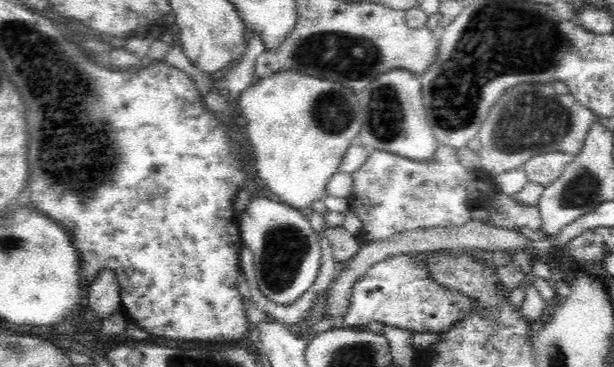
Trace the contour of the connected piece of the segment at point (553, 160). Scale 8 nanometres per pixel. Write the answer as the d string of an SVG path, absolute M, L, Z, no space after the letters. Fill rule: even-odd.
M546 152L533 156L522 168L526 171L529 181L547 187L558 180L558 177L564 172L566 163L574 157L575 154Z

